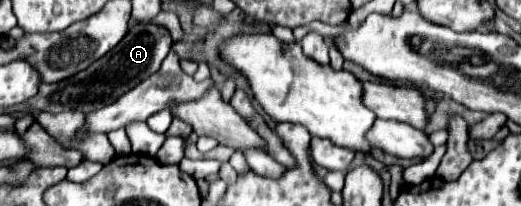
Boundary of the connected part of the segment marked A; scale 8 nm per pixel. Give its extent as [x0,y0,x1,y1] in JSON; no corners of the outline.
[28,24,172,114]

